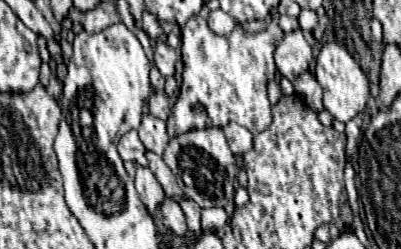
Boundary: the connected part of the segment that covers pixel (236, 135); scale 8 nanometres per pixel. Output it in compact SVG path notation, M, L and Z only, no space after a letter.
M230 122L222 130L224 130L224 134L228 138L228 144L230 144L230 150L234 154L244 154L244 152L248 152L252 148L252 134L250 134L250 130L242 128L236 122Z

